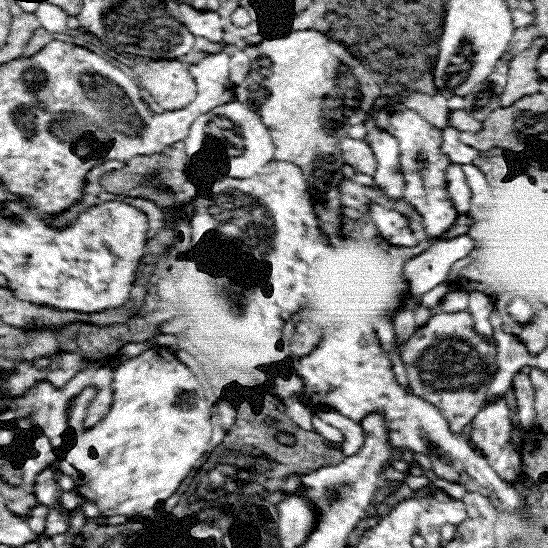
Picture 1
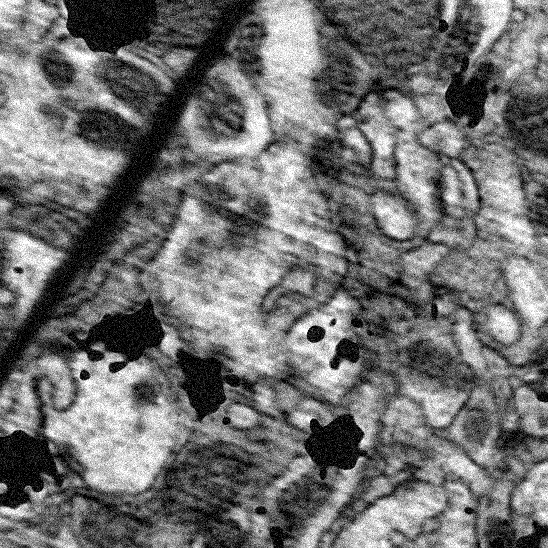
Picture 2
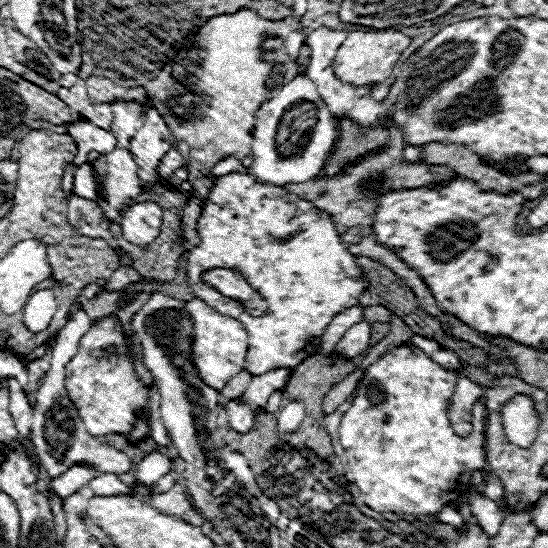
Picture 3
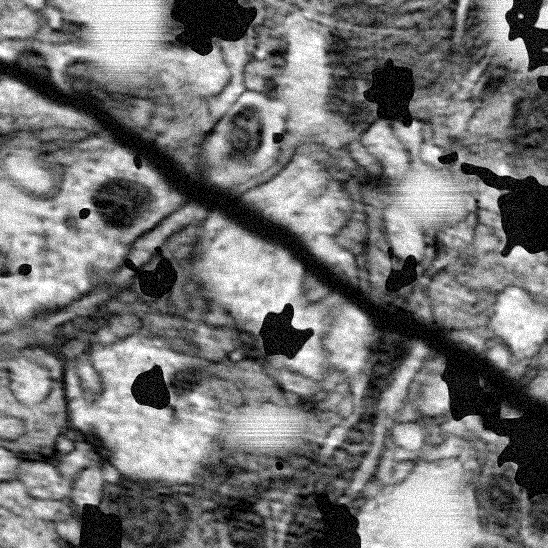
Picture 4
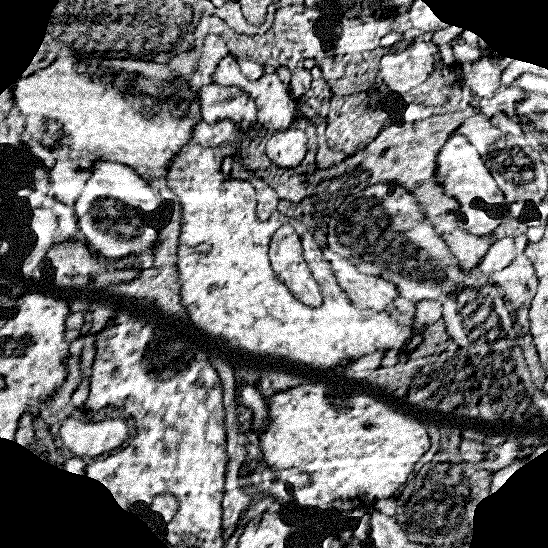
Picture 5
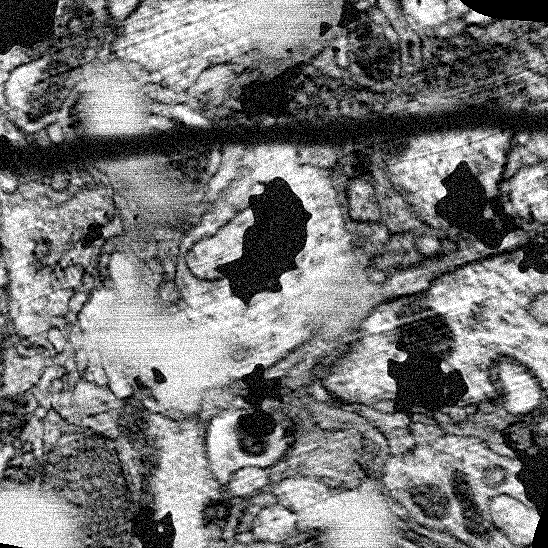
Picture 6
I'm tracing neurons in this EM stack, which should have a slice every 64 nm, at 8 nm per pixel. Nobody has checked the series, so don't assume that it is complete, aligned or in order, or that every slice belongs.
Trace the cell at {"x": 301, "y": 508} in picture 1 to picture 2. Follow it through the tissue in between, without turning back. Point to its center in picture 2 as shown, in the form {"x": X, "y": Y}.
{"x": 262, "y": 523}

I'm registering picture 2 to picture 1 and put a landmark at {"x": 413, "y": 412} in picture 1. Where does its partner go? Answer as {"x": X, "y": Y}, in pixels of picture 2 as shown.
{"x": 395, "y": 405}

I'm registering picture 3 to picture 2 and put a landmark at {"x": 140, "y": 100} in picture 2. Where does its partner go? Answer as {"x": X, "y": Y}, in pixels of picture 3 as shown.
{"x": 433, "y": 82}

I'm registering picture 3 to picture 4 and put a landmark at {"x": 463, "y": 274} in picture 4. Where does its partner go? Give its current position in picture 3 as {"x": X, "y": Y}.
{"x": 80, "y": 235}

